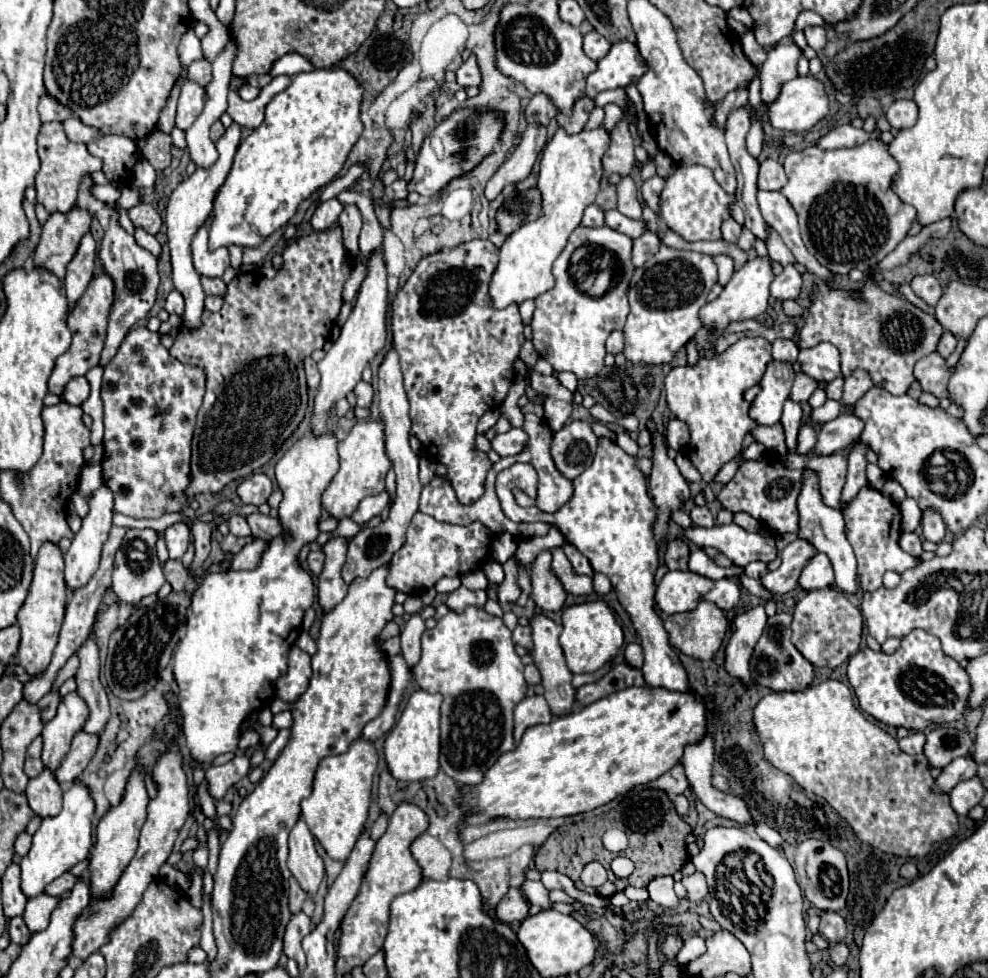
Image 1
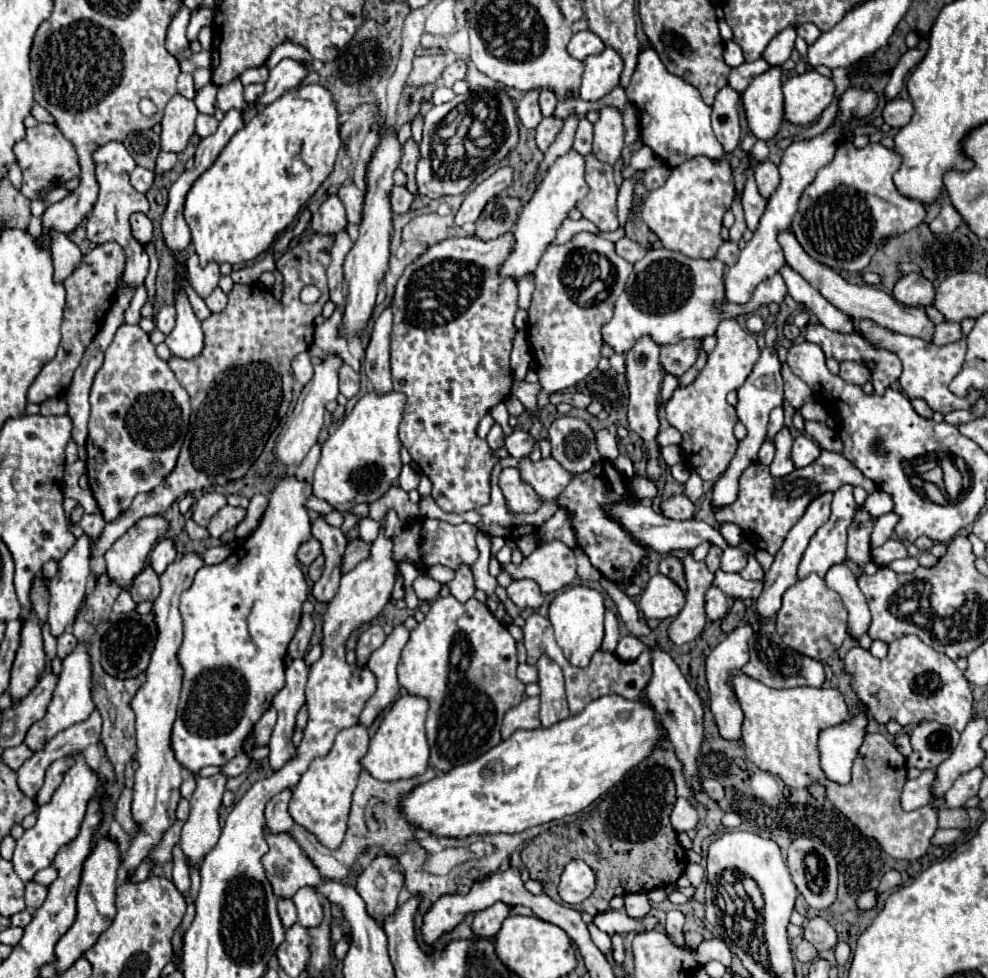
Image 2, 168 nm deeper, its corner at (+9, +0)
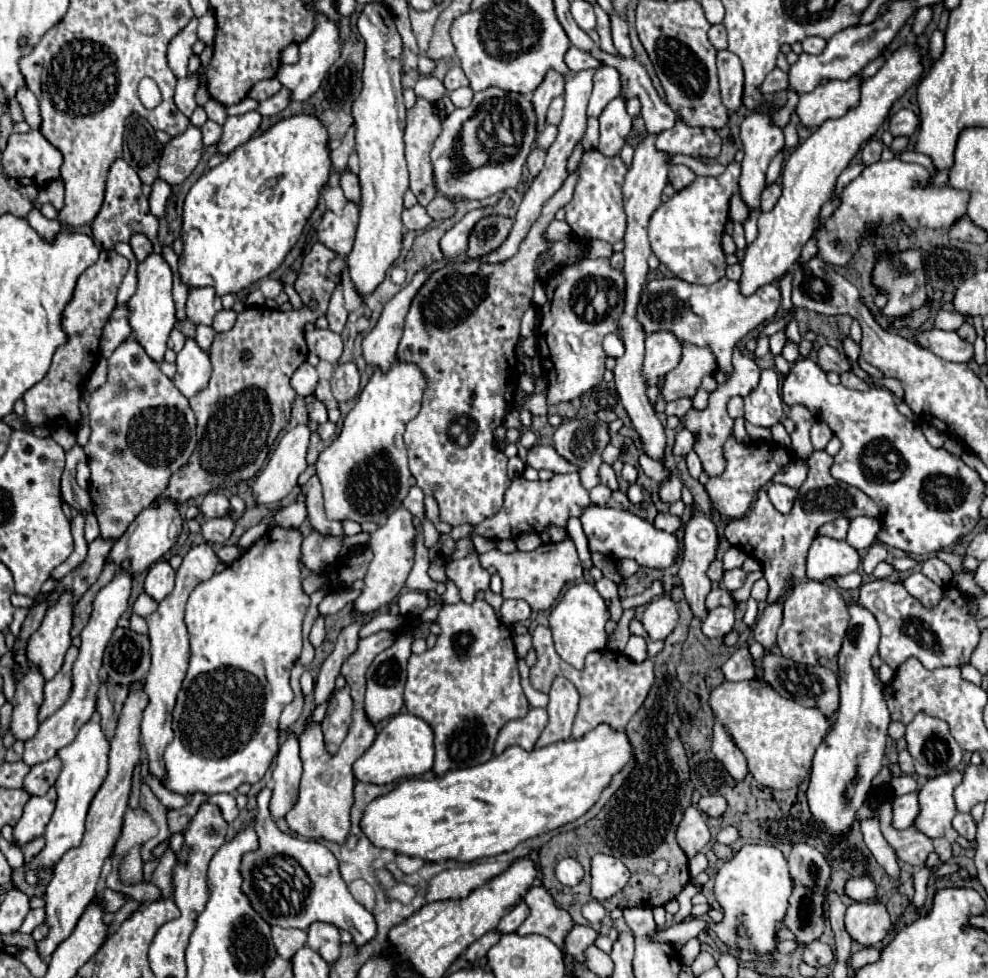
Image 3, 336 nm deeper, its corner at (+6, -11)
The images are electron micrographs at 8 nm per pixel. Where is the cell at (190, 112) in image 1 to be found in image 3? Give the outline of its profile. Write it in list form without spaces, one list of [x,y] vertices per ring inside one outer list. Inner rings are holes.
[[[191,125],[183,135],[173,137],[165,145],[159,161],[159,179],[167,181],[171,187],[181,185],[197,167],[201,153],[203,153],[201,131]]]

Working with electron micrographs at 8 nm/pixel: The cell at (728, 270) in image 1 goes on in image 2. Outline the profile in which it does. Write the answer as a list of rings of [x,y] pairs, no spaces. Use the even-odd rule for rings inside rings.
[[[722,318],[716,328],[716,338],[718,344],[708,356],[708,362],[696,380],[688,386],[678,386],[672,398],[666,402],[666,420],[682,434],[680,450],[684,464],[702,480],[710,482],[714,482],[726,470],[738,446],[738,440],[732,434],[738,416],[736,410],[726,402],[726,394],[746,382],[748,374],[760,358],[760,348],[754,336],[742,330],[736,318]]]

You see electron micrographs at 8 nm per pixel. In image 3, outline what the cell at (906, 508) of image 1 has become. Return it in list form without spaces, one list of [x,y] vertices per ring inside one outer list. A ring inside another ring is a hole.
[[[875,543],[873,547],[869,547],[867,557],[863,559],[863,573],[871,575],[873,569],[875,569],[875,565],[881,563],[881,561],[885,561],[885,559],[887,559],[887,551],[885,551],[885,547],[883,547],[881,543]]]

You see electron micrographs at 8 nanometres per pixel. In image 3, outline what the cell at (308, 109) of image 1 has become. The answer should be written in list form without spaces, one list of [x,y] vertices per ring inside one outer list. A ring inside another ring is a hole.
[[[311,115],[283,119],[269,131],[255,135],[237,147],[221,165],[201,175],[185,197],[181,227],[183,253],[179,255],[177,267],[181,283],[185,283],[189,289],[213,287],[217,297],[223,297],[227,293],[235,295],[273,273],[297,243],[307,219],[315,211],[319,193],[329,179],[329,171],[331,161],[327,149],[327,129],[317,117]],[[269,179],[277,179],[275,187],[265,193],[257,193],[259,187]]]

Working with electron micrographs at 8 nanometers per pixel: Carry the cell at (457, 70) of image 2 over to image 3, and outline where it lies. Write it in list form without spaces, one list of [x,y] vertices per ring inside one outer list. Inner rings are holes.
[[[451,65],[451,69],[447,71],[443,83],[445,83],[447,91],[455,91],[455,89],[459,89],[459,87],[469,85],[469,81],[467,81],[467,77],[465,77],[465,73],[463,73],[463,69],[461,69],[459,65]]]

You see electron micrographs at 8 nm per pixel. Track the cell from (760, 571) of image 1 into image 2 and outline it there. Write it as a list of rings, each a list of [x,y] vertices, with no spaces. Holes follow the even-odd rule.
[[[750,556],[750,558],[748,558],[746,568],[740,572],[740,576],[742,576],[742,578],[746,578],[746,580],[762,580],[762,578],[764,578],[764,570],[762,570],[762,568],[760,568],[760,564],[756,562],[756,558],[754,558],[754,556]]]

